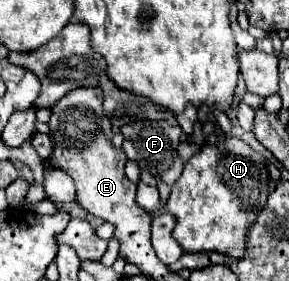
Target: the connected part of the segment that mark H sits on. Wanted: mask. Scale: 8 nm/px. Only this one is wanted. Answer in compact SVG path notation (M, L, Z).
M224 137L218 143L206 143L200 147L196 155L188 159L184 165L184 171L176 185L172 187L168 207L166 211L174 215L176 225L172 231L172 237L180 243L180 247L186 253L202 253L202 251L214 251L222 253L234 259L242 259L246 255L246 239L250 225L256 223L256 217L260 209L264 209L268 199L268 169L264 159L252 151L242 139L238 137Z

